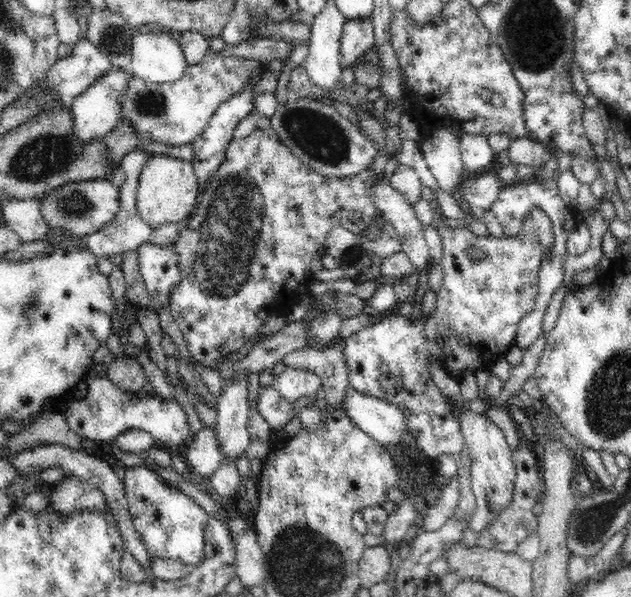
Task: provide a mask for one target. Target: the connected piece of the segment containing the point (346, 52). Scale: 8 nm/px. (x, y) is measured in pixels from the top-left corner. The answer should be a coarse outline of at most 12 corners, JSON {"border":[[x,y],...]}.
{"border":[[372,17],[347,19],[341,46],[342,69],[374,45]]}

